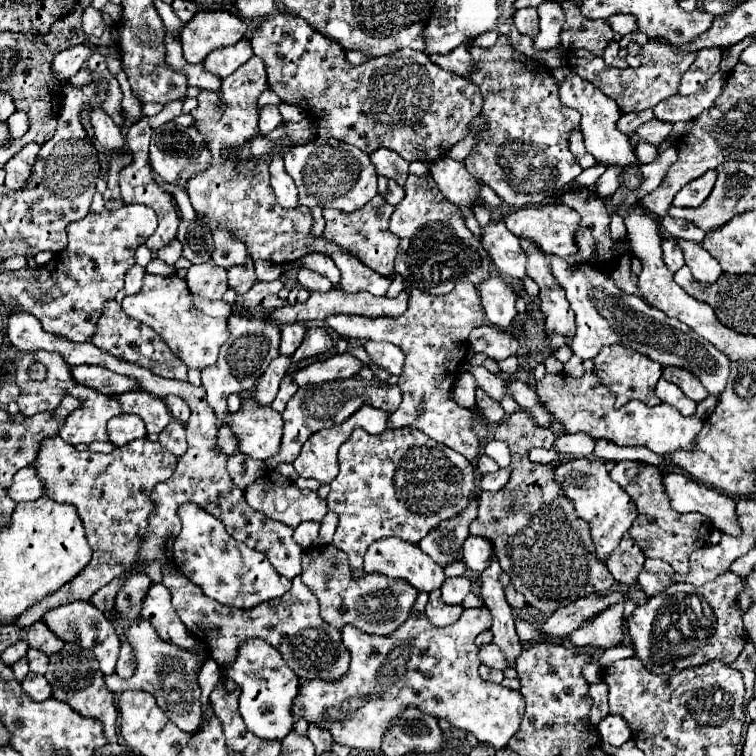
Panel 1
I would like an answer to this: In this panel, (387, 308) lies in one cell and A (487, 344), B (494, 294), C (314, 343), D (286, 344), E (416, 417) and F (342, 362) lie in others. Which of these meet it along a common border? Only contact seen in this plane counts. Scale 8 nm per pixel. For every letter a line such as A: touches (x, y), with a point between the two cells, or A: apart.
A: apart
B: apart
C: touches (315, 325)
D: touches (296, 322)
E: touches (372, 316)
F: apart

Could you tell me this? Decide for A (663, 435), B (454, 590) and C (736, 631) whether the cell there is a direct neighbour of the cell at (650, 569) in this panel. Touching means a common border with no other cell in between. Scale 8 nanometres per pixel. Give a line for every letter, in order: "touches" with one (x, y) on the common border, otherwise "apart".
A: apart
B: apart
C: touches (661, 590)

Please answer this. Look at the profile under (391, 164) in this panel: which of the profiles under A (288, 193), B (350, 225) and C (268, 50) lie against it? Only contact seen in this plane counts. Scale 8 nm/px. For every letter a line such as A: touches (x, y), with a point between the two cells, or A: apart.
A: apart
B: apart
C: touches (393, 151)

